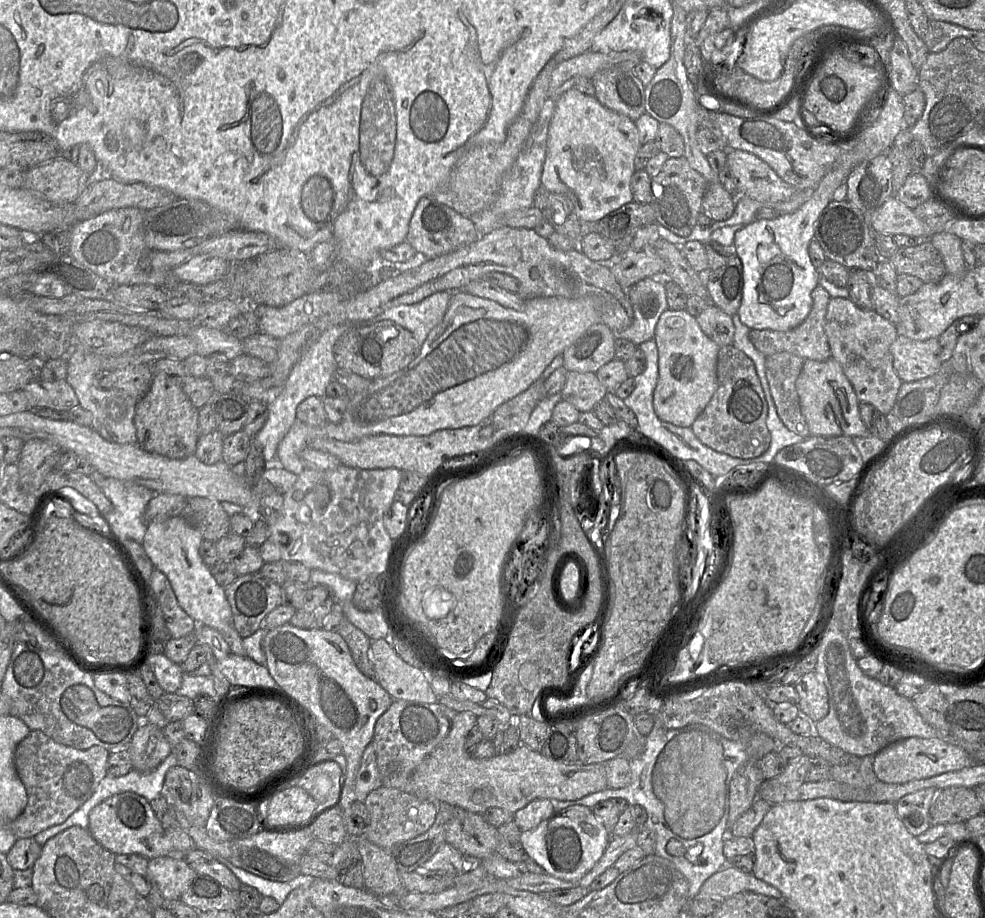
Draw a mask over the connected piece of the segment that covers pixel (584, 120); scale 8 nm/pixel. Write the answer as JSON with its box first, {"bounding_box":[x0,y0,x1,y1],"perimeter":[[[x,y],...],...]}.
{"bounding_box":[541,87,640,223],"perimeter":[[[575,87],[570,88],[555,101],[541,185],[550,192],[566,196],[581,222],[598,223],[611,212],[633,201],[631,178],[635,172],[634,159],[640,146],[634,121],[604,107],[595,96],[585,95]]]}

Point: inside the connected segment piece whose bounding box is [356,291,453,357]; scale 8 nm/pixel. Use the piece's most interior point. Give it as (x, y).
(419, 318)

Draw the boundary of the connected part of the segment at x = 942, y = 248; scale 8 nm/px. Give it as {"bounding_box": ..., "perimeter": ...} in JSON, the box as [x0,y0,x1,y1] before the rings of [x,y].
{"bounding_box":[930,232,968,277],"perimeter":[[[949,232],[935,233],[930,242],[940,253],[946,273],[955,277],[963,277],[968,270],[965,263],[962,240],[955,234]]]}

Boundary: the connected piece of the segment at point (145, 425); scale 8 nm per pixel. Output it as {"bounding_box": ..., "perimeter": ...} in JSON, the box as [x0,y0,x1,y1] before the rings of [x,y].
{"bounding_box":[134,374,198,459],"perimeter":[[[164,374],[153,375],[152,385],[147,394],[138,401],[134,423],[137,444],[145,451],[170,459],[184,459],[195,453],[198,430],[198,409],[183,392],[180,383]]]}

